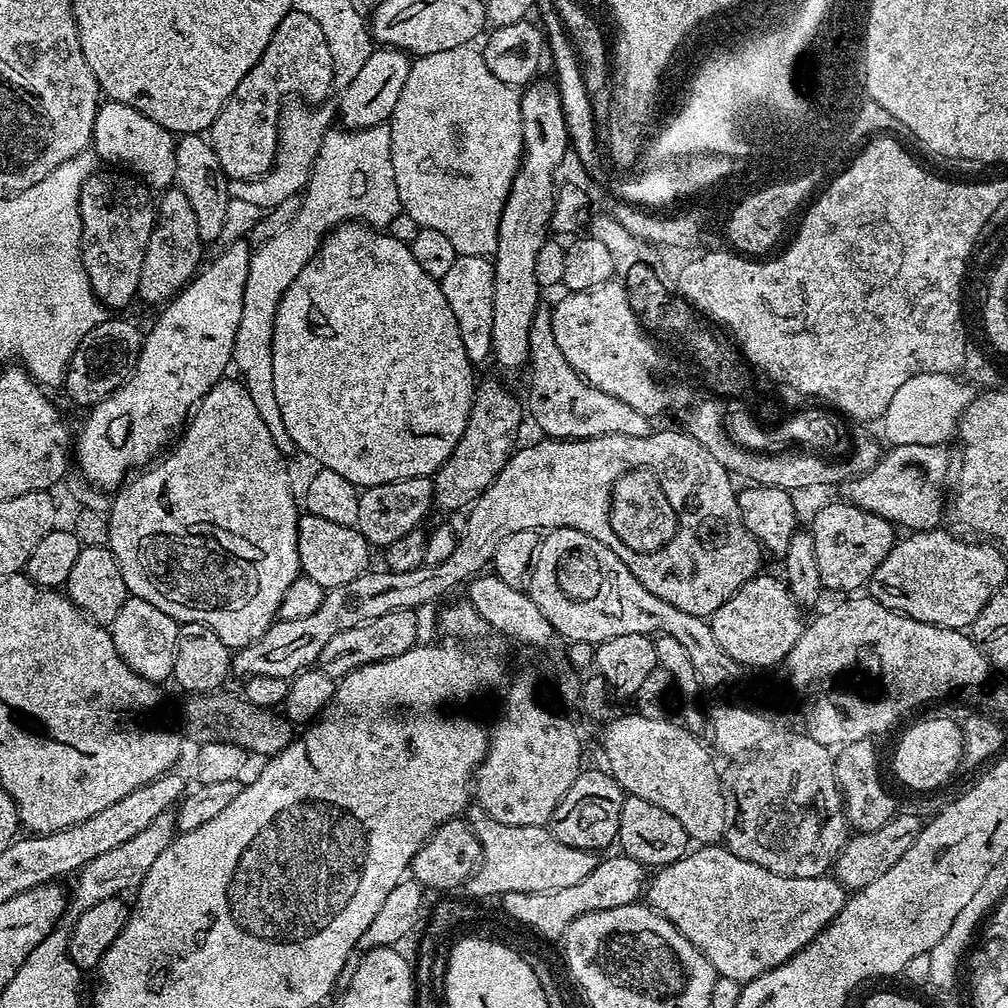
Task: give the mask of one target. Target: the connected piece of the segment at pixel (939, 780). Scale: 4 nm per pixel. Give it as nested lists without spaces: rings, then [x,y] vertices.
[[[932,716],[912,724],[900,736],[896,753],[892,756],[892,768],[896,776],[908,788],[916,792],[928,792],[940,788],[961,767],[964,758],[964,739],[957,721],[948,716]]]

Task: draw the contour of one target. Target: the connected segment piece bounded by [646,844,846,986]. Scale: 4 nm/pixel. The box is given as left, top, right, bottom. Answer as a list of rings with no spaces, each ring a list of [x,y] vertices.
[[[720,844],[700,846],[695,850],[679,856],[672,864],[657,867],[653,876],[651,873],[646,884],[646,903],[671,922],[687,940],[694,942],[698,950],[702,950],[706,962],[714,966],[717,976],[734,978],[741,986],[766,970],[778,967],[806,947],[844,905],[846,889],[831,875],[786,878],[782,874],[762,870],[762,866],[746,862],[746,858],[738,858],[738,854]]]

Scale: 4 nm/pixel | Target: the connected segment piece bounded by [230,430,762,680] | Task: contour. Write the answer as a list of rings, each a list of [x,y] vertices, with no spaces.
[[[687,431],[659,432],[642,438],[622,434],[589,440],[540,438],[537,444],[517,447],[509,456],[506,466],[502,466],[498,478],[494,478],[489,488],[467,509],[468,521],[464,524],[464,533],[461,531],[457,535],[454,554],[450,554],[446,562],[423,564],[418,570],[409,572],[369,570],[342,586],[327,589],[322,606],[318,606],[314,614],[293,620],[277,619],[266,634],[262,634],[262,638],[239,649],[232,658],[231,675],[283,680],[297,676],[319,661],[322,649],[330,638],[334,638],[334,634],[354,630],[354,626],[382,618],[382,614],[390,614],[390,610],[420,610],[423,604],[432,604],[440,599],[443,601],[443,596],[451,588],[459,584],[460,587],[467,585],[473,576],[481,575],[491,565],[498,546],[502,546],[510,534],[518,534],[522,530],[582,530],[582,534],[590,534],[594,542],[602,542],[602,546],[614,550],[614,554],[626,562],[630,574],[634,574],[634,578],[638,578],[638,582],[642,582],[650,594],[658,594],[662,602],[670,602],[670,606],[678,606],[678,610],[686,610],[686,614],[712,617],[718,606],[727,602],[742,585],[761,571],[762,549],[742,522],[736,501],[738,488],[732,485],[733,477],[710,455],[710,450],[689,436]]]

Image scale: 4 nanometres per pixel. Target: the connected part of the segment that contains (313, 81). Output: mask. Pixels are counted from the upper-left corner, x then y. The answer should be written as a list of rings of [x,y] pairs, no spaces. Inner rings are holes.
[[[295,10],[288,12],[278,22],[270,46],[262,50],[262,58],[238,82],[210,129],[212,149],[228,179],[257,180],[267,174],[276,162],[278,122],[286,101],[299,98],[309,105],[320,106],[333,88],[330,46],[326,46],[320,22]]]

